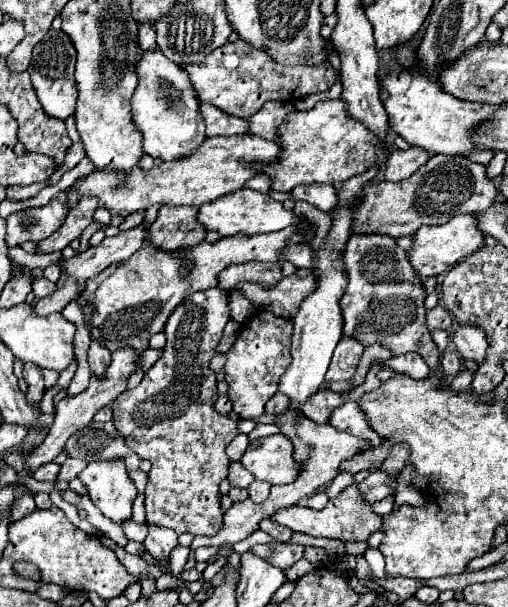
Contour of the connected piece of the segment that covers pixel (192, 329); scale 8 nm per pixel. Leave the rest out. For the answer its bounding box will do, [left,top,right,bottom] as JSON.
[113,289,237,537]

